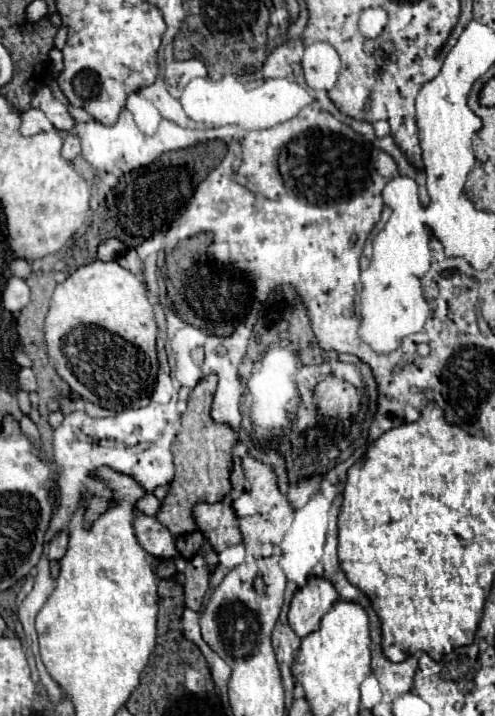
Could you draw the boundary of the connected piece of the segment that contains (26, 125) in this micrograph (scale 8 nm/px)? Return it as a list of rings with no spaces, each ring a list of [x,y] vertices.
[[[31,108],[31,110],[25,110],[23,112],[23,126],[21,126],[21,132],[25,136],[33,136],[33,134],[39,134],[39,132],[49,132],[53,126],[51,122],[47,120],[47,116],[37,110],[37,108]]]

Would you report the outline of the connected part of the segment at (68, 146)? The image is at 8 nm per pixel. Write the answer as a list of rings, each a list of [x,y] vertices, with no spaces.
[[[69,134],[67,138],[65,138],[65,142],[63,142],[63,158],[65,160],[69,160],[69,162],[73,162],[79,154],[81,154],[81,142],[79,142],[79,138],[75,136],[75,134]]]

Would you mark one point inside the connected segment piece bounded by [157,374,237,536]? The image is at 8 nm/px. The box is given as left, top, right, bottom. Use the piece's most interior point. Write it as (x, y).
(203, 454)

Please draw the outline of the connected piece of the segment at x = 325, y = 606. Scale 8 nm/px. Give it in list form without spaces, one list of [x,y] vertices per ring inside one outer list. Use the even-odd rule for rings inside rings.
[[[311,576],[303,588],[299,588],[291,600],[289,624],[297,636],[307,636],[319,628],[321,618],[337,602],[339,594],[335,586],[319,576]]]

